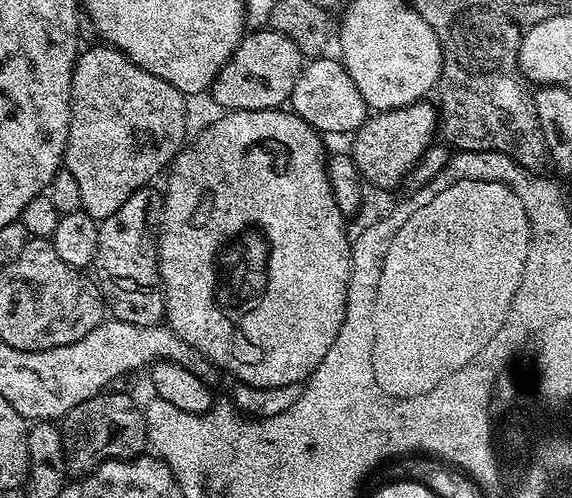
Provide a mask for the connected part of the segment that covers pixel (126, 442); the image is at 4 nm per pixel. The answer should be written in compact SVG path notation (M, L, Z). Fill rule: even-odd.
M101 392L90 400L70 408L64 417L59 419L62 448L64 449L64 466L69 471L77 470L77 475L92 473L101 462L108 460L127 460L145 453L149 445L144 411L135 406L127 393L113 394ZM104 406L104 414L100 411Z

